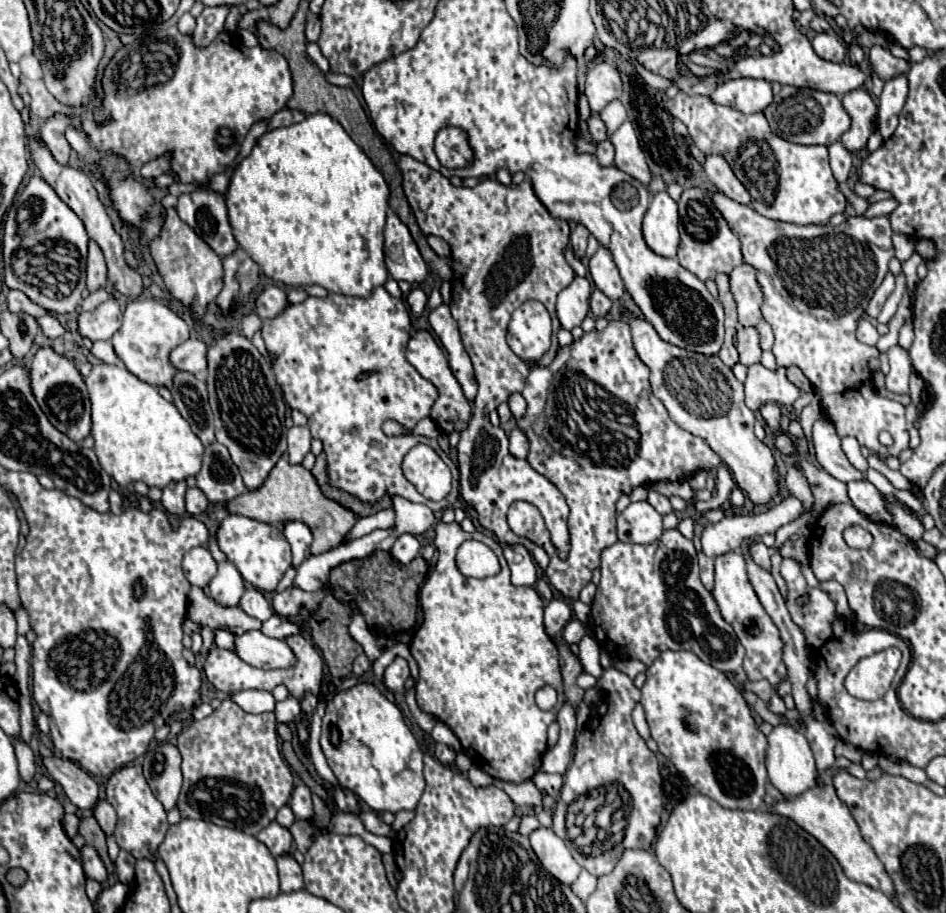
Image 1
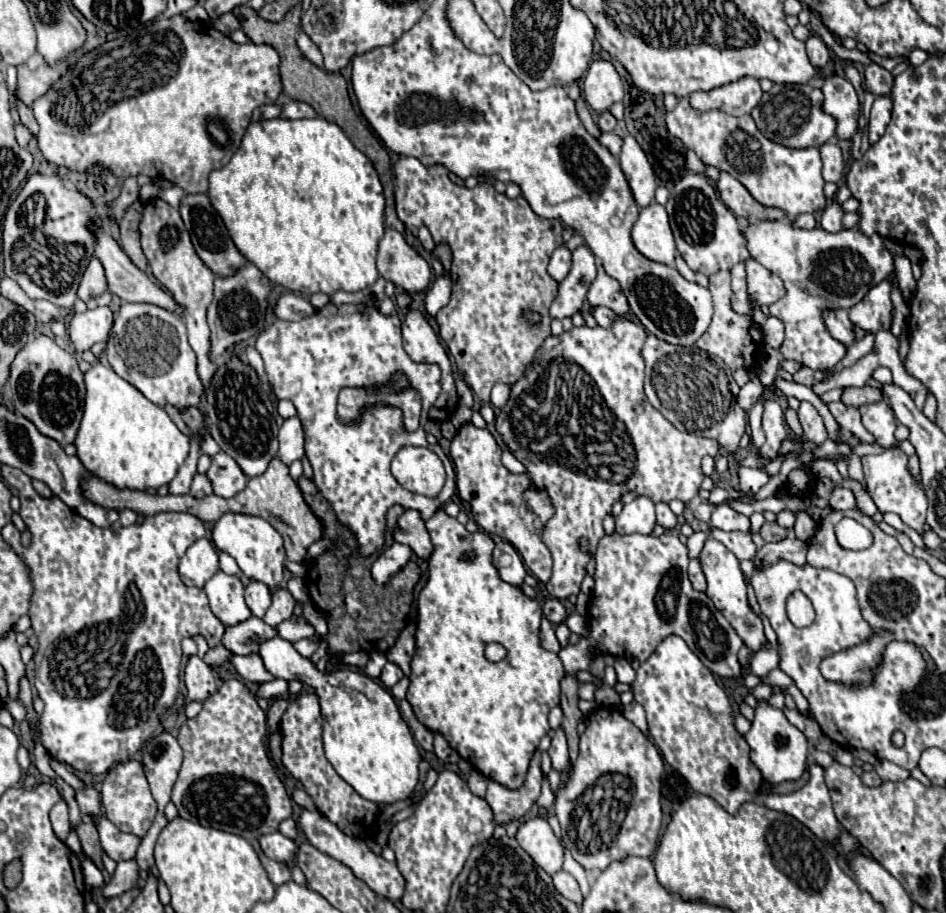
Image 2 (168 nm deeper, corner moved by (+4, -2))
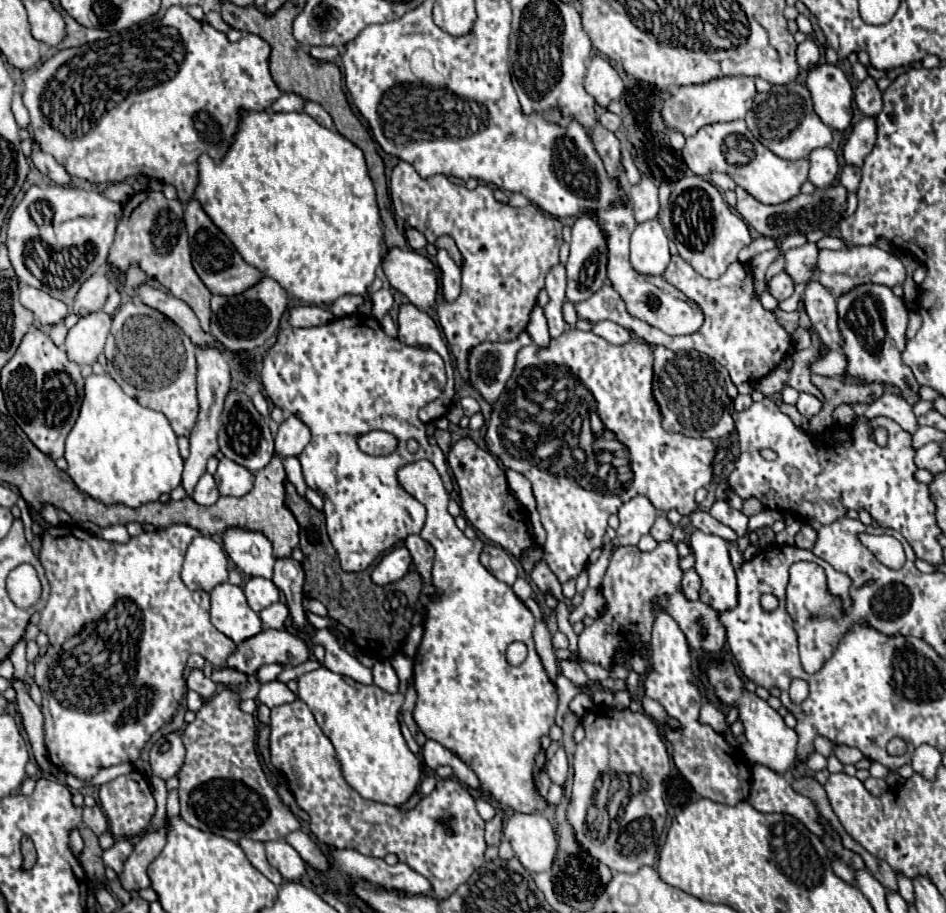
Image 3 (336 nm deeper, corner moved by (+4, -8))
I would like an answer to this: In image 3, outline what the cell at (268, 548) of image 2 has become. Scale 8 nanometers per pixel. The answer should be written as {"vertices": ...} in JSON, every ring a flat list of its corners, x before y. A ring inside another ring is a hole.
{"vertices":[[227,529,223,533,223,543,227,555,233,559,237,569,249,577,273,577,275,557,271,553,271,543,263,533]]}

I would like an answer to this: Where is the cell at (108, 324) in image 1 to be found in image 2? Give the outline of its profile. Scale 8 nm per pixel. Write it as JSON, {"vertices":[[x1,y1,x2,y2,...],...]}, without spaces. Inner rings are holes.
{"vertices":[[109,307,87,309,85,313,75,313,69,323,69,337,75,349,87,351,93,343,107,341,113,327,113,313]]}

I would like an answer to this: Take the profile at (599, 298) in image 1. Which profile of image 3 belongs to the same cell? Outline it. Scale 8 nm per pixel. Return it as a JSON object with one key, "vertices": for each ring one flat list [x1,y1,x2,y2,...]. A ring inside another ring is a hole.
{"vertices":[[601,321,593,325,593,333,607,339,613,345,623,345,631,339,631,331,627,331,625,327,613,323,613,321]]}

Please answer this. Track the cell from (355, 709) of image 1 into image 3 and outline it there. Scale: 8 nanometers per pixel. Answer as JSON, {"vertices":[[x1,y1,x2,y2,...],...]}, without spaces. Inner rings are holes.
{"vertices":[[325,667,299,679,299,699,307,703,315,721,335,747,345,781,365,799,385,805,403,805,417,789,421,761,407,747,399,729,403,693,385,693,377,685,363,685]]}

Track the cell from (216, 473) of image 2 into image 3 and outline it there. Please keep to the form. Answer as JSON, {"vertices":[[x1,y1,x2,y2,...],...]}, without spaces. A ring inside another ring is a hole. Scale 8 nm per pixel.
{"vertices":[[227,457,219,461,215,481,219,485,219,493,229,497,243,497,253,489,253,473,243,465,229,461]]}

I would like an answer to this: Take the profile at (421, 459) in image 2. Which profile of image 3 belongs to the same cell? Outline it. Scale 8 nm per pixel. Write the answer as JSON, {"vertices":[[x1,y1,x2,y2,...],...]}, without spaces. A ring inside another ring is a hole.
{"vertices":[[429,461,409,463,399,469,401,485,425,505,427,519,421,529,421,537,435,549,433,563,433,585,443,595,429,599,427,621,423,641,415,655,413,679,417,689,417,705,413,711,415,723,425,733,427,739,441,743,451,749,463,763,467,763,481,781,481,793,501,807,509,807,519,813,543,811,549,803,539,795,533,781,535,755,541,751,541,737,549,733,549,727,555,723,557,711,557,689,549,681,539,655,533,647,533,627,535,617,523,605,513,589,497,581,481,563,479,553,483,549,481,539,467,539,463,531,455,525,455,519,447,511,449,495,441,483,437,469],[513,641,523,641,529,649,527,659,513,667,505,659,505,649]]}

